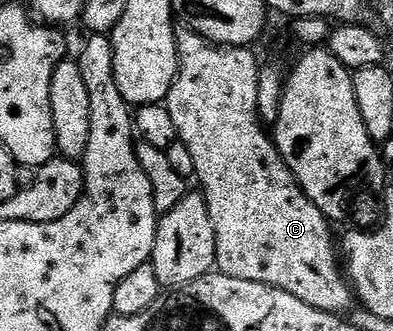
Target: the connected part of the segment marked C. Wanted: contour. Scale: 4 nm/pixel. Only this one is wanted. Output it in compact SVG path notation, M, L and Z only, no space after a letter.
M182 26L175 29L175 41L179 55L179 73L175 75L175 81L171 83L171 89L165 103L169 114L173 114L173 126L177 126L178 143L189 146L189 154L193 158L193 166L195 167L194 179L199 180L200 185L198 184L198 187L201 189L203 197L207 199L209 218L213 218L213 234L217 242L215 262L218 271L223 272L226 276L241 278L245 282L261 282L265 286L280 288L289 294L293 294L293 298L301 298L301 302L305 302L322 312L350 313L353 308L353 289L345 279L345 272L341 267L341 252L337 247L337 236L335 240L334 234L331 233L332 225L327 217L321 214L321 210L317 210L317 206L313 206L313 202L303 193L301 186L295 181L295 175L281 158L279 148L269 135L268 129L259 120L257 78L259 77L260 57L255 57L251 53L250 47L225 48L221 44L214 44L205 38L201 38L201 34L197 34L192 28Z

